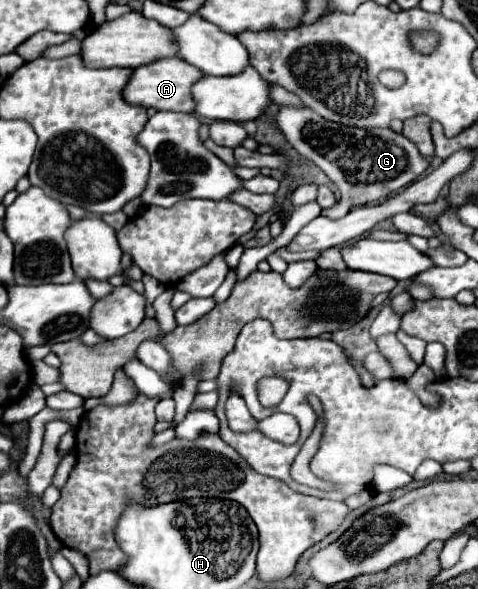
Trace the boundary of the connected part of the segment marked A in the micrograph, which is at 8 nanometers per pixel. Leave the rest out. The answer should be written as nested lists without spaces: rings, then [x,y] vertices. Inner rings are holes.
[[[163,58],[153,64],[141,66],[133,72],[129,84],[123,90],[123,96],[127,102],[145,106],[145,108],[155,108],[155,110],[173,110],[173,112],[195,112],[195,102],[191,96],[191,86],[197,82],[197,78],[203,78],[201,70],[195,66],[189,66],[181,58]]]

